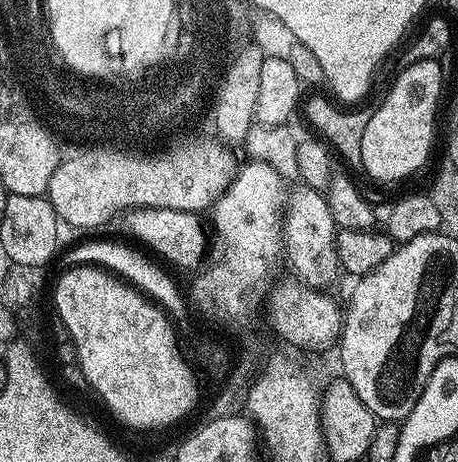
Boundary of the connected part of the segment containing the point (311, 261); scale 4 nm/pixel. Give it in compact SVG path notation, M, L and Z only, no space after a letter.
M306 186L300 189L300 192L293 192L289 198L285 216L285 252L288 257L291 255L291 264L306 287L327 290L330 284L337 283L339 276L341 277L335 245L337 225L324 193L315 192Z

